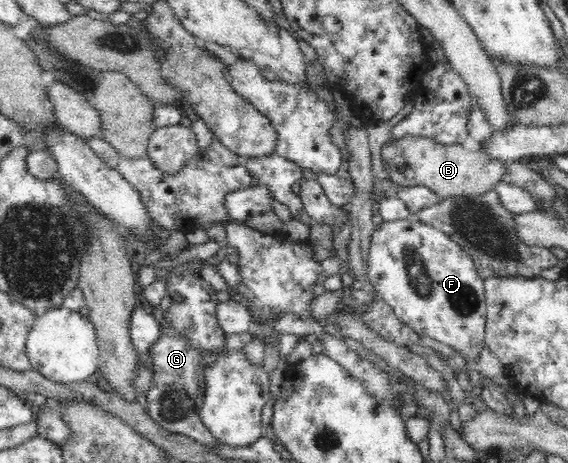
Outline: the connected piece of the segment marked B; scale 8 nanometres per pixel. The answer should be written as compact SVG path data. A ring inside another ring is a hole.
M407 135L403 139L392 139L389 145L383 145L382 160L389 178L402 187L411 187L415 185L424 185L434 191L441 202L443 199L451 197L473 197L473 195L483 195L487 191L494 189L501 178L507 175L505 163L491 160L481 149L471 151L463 148L461 144L443 145L437 143L432 137L423 137L422 135Z

